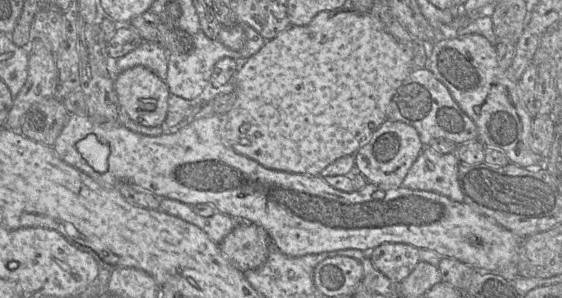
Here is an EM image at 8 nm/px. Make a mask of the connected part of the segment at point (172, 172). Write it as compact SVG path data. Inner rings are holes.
M71 114L53 148L63 161L103 186L116 187L119 182L127 181L142 190L150 191L158 198L175 199L190 206L211 204L216 207L217 213L259 225L269 234L273 245L286 256L300 257L344 249L369 253L385 243L404 243L419 249L434 250L442 257L456 258L478 271L493 272L508 280L517 278L518 252L523 238L476 212L467 203L454 201L432 191L402 186L382 189L372 183L352 192L344 192L330 186L320 175L272 170L230 148L225 140L225 123L226 114L202 117L173 132L149 136L136 133L122 124L103 124L88 115ZM89 134L96 135L110 148L108 169L104 173L97 172L77 150L77 142Z

